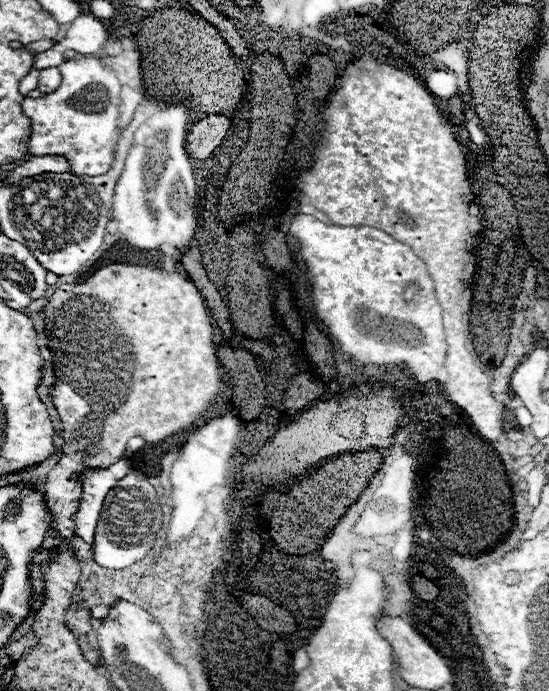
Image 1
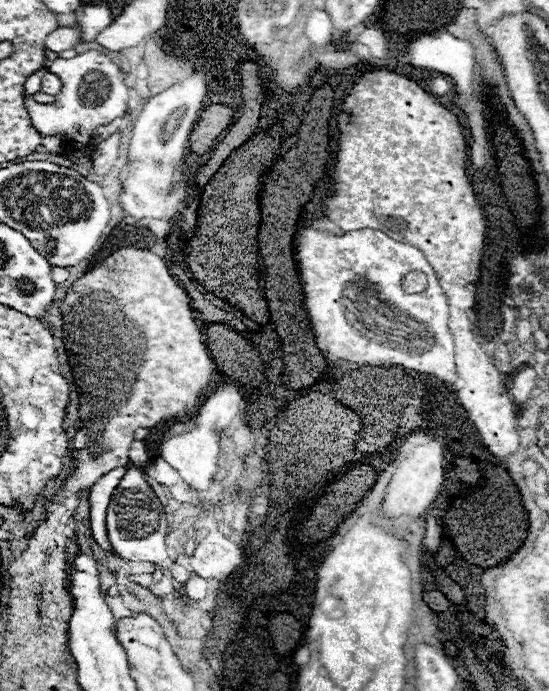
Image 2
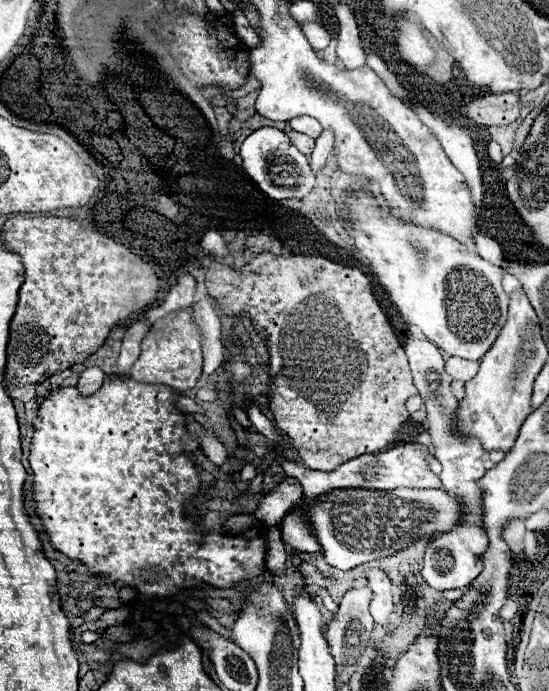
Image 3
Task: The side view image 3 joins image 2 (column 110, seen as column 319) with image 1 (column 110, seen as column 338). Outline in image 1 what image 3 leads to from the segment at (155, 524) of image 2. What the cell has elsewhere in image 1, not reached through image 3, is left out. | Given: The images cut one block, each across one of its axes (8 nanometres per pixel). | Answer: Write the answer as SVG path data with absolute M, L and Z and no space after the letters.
M130 472L124 480L116 484L116 488L108 492L104 506L100 510L96 536L92 544L92 554L96 564L100 564L102 568L120 570L130 566L132 562L142 560L156 542L160 528L162 528L162 510L156 490L152 488L152 484L148 484L146 476Z

